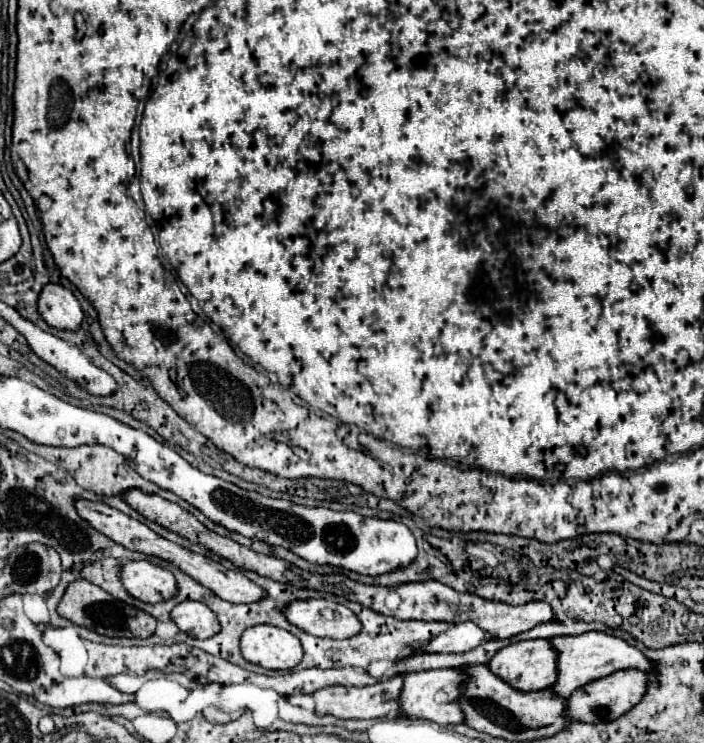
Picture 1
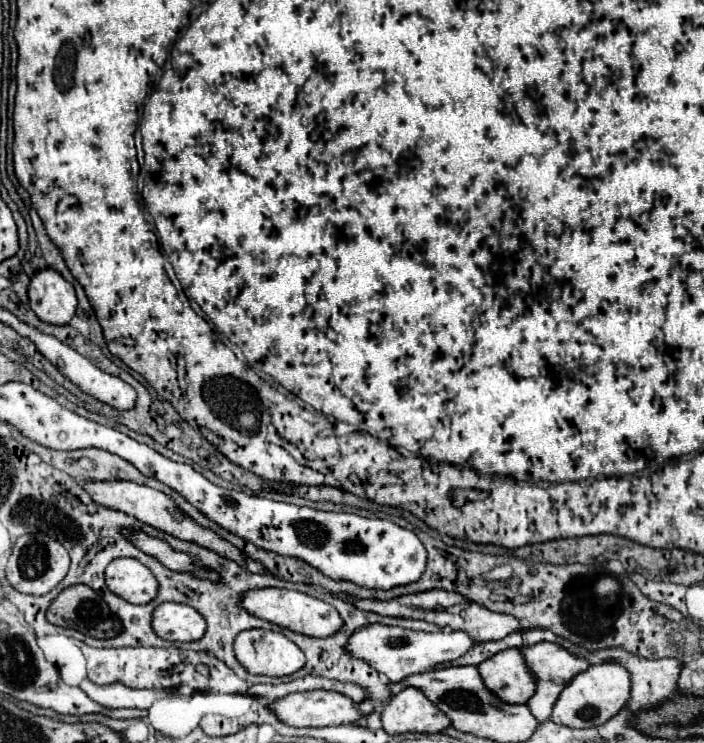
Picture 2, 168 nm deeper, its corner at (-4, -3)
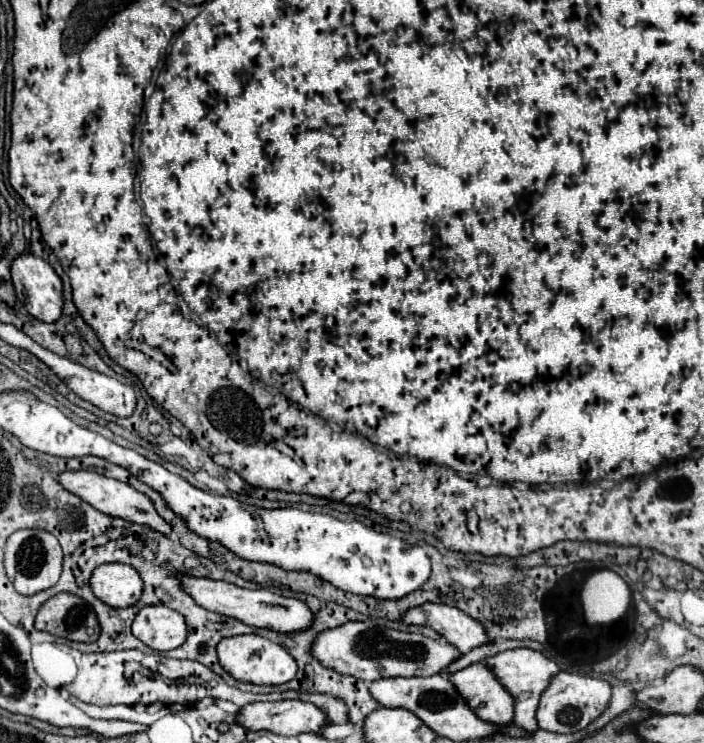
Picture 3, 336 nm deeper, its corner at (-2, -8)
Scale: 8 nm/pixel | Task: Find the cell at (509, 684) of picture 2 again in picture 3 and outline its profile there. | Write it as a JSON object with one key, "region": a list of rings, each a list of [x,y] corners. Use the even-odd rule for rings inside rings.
{"region":[[[485,663],[469,665],[449,675],[453,687],[465,697],[469,709],[487,723],[509,725],[513,721],[513,697],[501,687]]]}

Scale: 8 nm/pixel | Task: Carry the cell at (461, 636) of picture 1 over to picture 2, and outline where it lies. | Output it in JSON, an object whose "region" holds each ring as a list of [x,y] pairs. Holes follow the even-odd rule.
{"region":[[[371,624],[369,628],[357,630],[349,640],[349,652],[357,658],[367,660],[377,672],[387,676],[389,682],[405,680],[411,674],[427,672],[433,666],[441,662],[453,662],[461,658],[465,652],[469,652],[475,646],[475,640],[467,636],[467,632],[459,630],[439,630],[439,632],[415,632],[395,626],[383,626],[383,624]]]}

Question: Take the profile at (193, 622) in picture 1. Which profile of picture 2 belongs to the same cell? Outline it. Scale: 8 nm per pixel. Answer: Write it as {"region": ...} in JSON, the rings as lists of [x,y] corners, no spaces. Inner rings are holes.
{"region":[[[163,602],[155,608],[153,630],[157,636],[175,642],[195,642],[207,632],[207,622],[187,604]]]}

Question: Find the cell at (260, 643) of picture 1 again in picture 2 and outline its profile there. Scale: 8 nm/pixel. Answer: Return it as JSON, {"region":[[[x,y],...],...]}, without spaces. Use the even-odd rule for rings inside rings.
{"region":[[[245,630],[235,640],[235,656],[251,674],[287,676],[303,668],[301,648],[273,630]]]}

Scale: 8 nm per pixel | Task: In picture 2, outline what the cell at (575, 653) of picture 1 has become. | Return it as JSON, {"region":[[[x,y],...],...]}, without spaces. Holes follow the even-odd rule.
{"region":[[[539,642],[535,646],[529,646],[529,648],[523,648],[521,650],[523,656],[525,656],[525,662],[529,666],[529,670],[537,676],[537,692],[535,696],[527,702],[533,716],[539,720],[539,722],[545,722],[549,720],[549,714],[551,714],[551,708],[555,706],[555,700],[559,698],[559,692],[563,692],[563,688],[567,688],[567,684],[579,674],[579,672],[585,672],[589,668],[589,662],[581,656],[575,656],[571,654],[569,650],[565,650],[563,646],[555,644],[555,642]]]}

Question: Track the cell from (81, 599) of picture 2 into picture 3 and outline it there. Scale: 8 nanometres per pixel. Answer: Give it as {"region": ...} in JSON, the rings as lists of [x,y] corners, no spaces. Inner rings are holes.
{"region":[[[57,593],[45,601],[35,617],[35,629],[83,643],[97,641],[101,633],[93,607],[71,593]]]}

